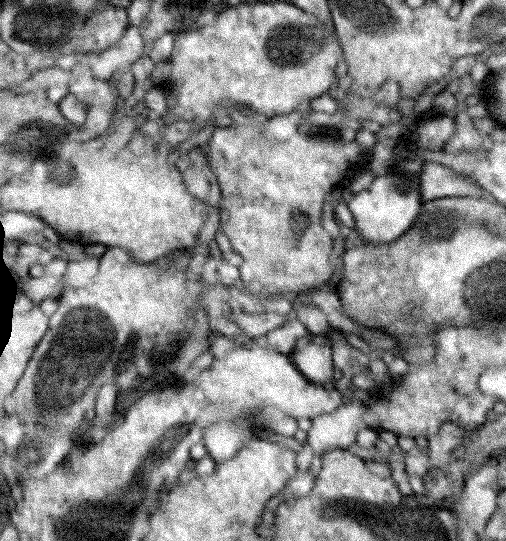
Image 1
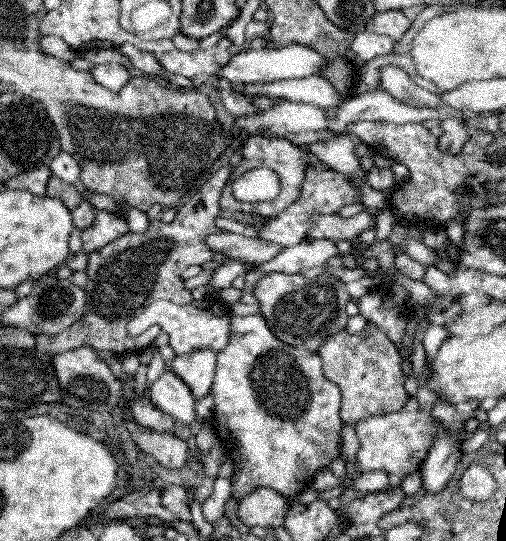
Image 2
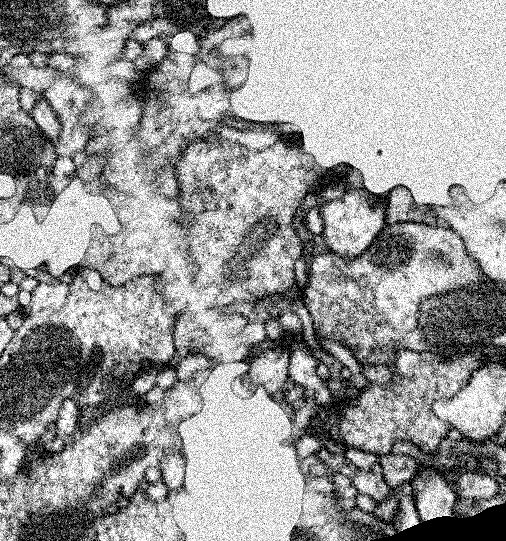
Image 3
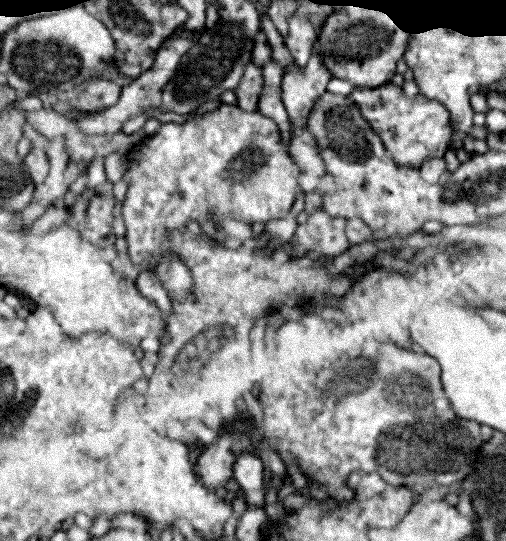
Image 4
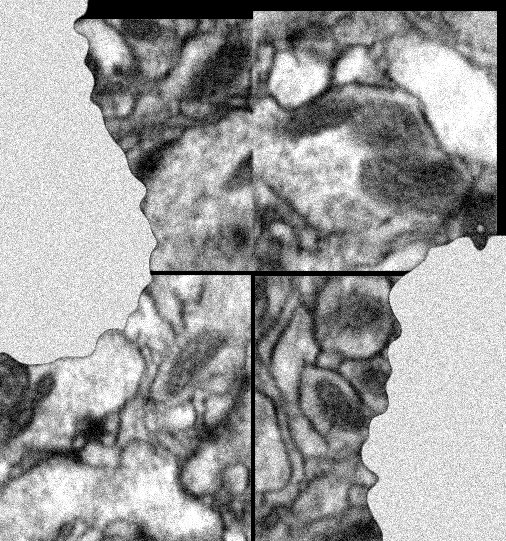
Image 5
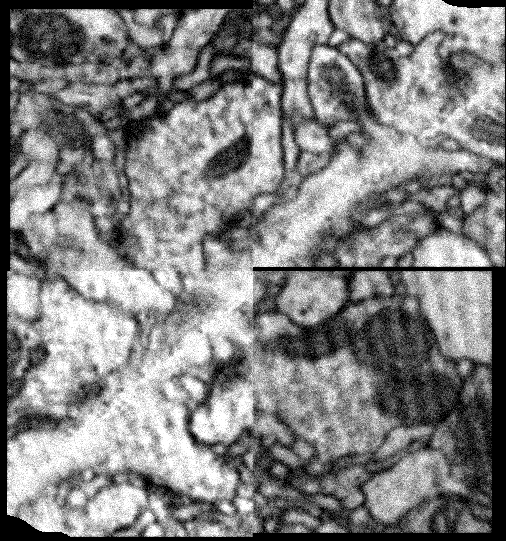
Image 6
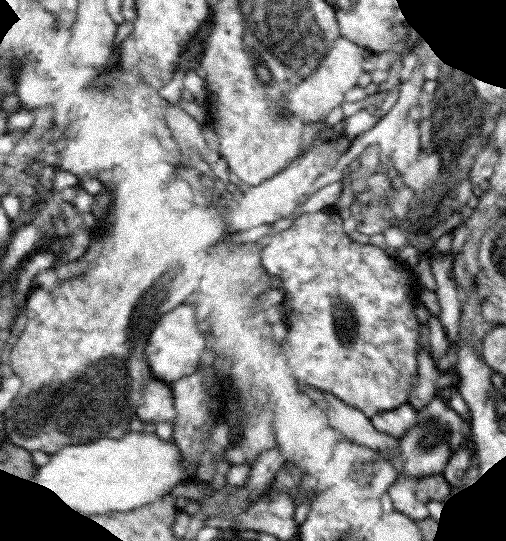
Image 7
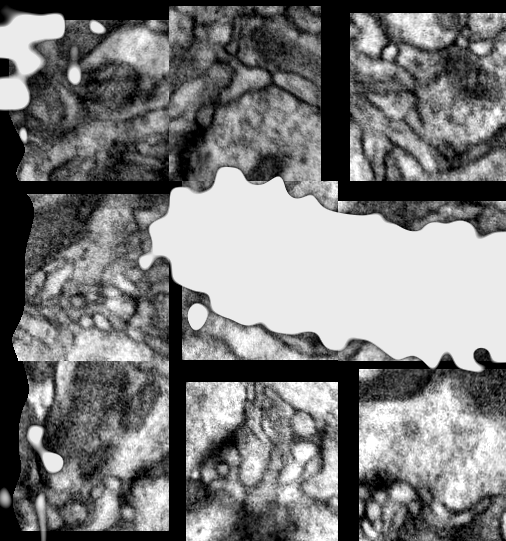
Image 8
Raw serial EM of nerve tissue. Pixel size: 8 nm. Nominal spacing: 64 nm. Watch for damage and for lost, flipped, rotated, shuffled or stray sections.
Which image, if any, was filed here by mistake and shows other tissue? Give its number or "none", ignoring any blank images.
2

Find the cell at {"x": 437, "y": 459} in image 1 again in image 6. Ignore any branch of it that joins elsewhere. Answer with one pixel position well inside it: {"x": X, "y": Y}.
{"x": 291, "y": 516}

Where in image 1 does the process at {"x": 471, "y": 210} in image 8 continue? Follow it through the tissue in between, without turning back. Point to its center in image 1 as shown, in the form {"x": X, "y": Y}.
{"x": 389, "y": 95}

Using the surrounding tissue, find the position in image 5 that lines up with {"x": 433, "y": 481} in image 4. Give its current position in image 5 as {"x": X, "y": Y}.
{"x": 422, "y": 221}

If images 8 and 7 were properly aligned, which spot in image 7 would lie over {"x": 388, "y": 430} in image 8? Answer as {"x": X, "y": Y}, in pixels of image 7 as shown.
{"x": 129, "y": 269}

